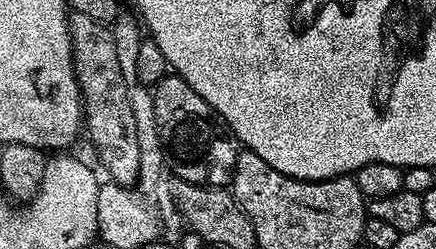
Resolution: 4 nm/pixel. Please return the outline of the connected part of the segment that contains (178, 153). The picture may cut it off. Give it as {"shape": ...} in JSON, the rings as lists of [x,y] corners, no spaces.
{"shape":[[[175,74],[161,77],[152,96],[167,171],[172,171],[176,180],[200,187],[227,189],[241,149],[224,119],[181,76]]]}

